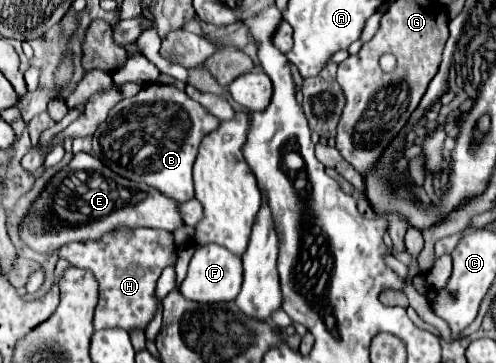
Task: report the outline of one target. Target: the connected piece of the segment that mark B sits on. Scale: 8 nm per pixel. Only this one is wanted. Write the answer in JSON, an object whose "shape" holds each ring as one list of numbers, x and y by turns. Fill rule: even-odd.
{"shape":[[148,85,132,99,122,99,96,129,92,153,120,177,152,185,174,201,194,197,192,165,198,145,210,131,220,127,220,119,192,101,184,91,172,85]]}

